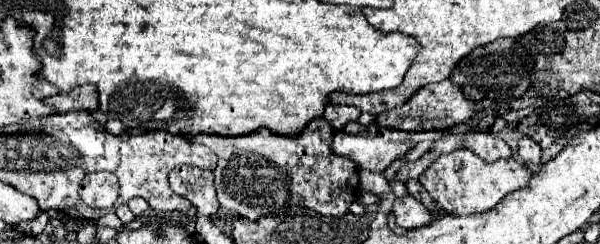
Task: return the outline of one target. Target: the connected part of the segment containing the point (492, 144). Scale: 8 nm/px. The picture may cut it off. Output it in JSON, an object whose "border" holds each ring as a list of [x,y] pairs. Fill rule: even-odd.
{"border":[[[470,130],[464,134],[462,146],[472,150],[480,158],[484,158],[486,162],[494,162],[496,158],[510,158],[512,156],[510,146],[504,140],[500,140],[498,136],[494,136],[492,132]]]}

